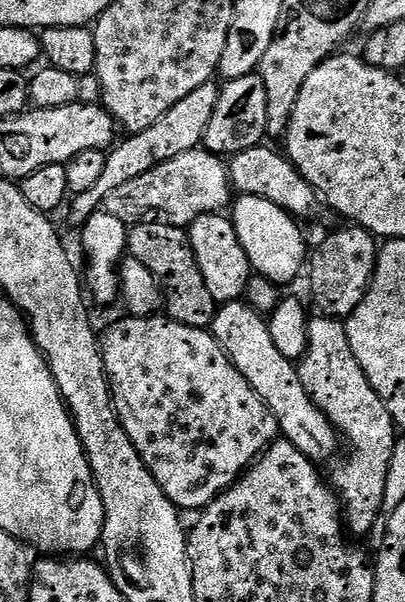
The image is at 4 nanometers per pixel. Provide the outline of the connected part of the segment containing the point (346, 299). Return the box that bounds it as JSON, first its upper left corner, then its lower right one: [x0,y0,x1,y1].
[310,226,378,318]

